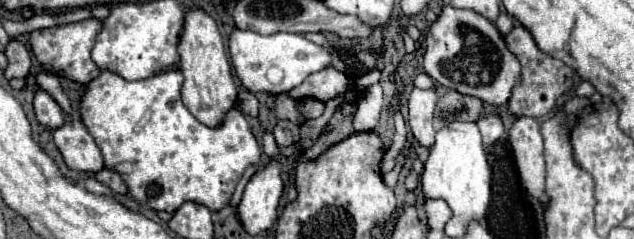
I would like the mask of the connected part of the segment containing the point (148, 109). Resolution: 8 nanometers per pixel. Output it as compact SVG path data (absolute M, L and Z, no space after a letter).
M180 70L160 72L136 82L102 72L82 96L82 120L102 150L106 168L122 176L134 200L170 214L184 202L196 202L210 212L218 212L230 204L246 166L258 164L262 152L238 108L228 112L222 128L212 130L198 122L180 100L182 82Z

